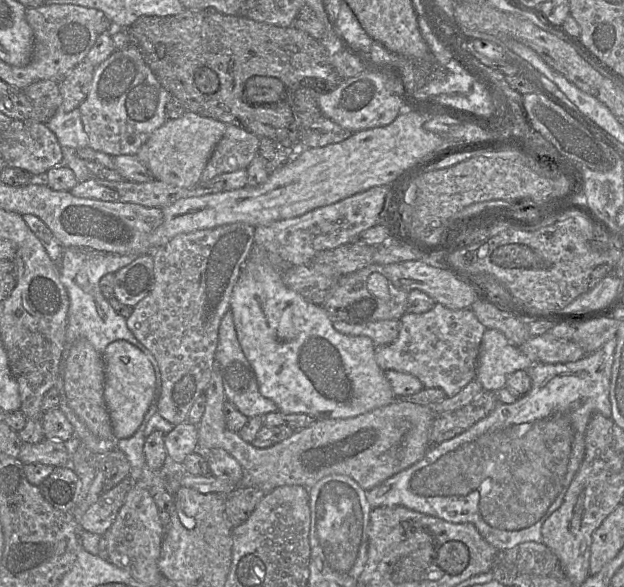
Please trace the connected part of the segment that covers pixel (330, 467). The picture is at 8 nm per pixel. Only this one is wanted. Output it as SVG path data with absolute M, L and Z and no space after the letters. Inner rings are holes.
M215 353L215 368L212 373L211 379L209 384L207 385L207 388L205 389L205 395L207 399L207 404L205 407L205 412L203 414L203 417L198 425L198 448L195 452L203 452L205 455L214 448L222 448L226 450L231 456L233 456L242 466L242 469L245 473L245 481L251 482L253 486L256 486L260 489L262 489L264 492L269 492L277 487L281 486L287 486L287 485L300 485L302 487L307 488L308 490L313 487L319 480L322 478L329 476L329 475L347 475L351 477L353 480L355 480L361 488L363 488L365 491L372 489L373 487L379 485L386 479L390 478L391 476L395 475L396 473L410 467L411 465L418 462L421 458L424 457L424 455L428 452L429 448L431 447L430 441L429 441L429 432L432 426L433 421L436 418L436 415L431 409L431 406L427 405L420 405L416 403L412 403L403 399L396 399L392 403L376 408L374 410L371 410L369 412L363 413L361 415L358 415L356 417L346 418L346 419L320 419L316 420L313 424L311 424L309 427L301 429L296 431L291 437L288 439L285 439L284 441L281 441L279 443L275 443L271 447L268 448L257 448L253 446L251 443L244 441L239 433L231 431L226 424L225 420L225 414L224 414L224 405L227 401L225 391L224 391L224 385L223 385L223 378L221 375L220 370L216 367L216 353Z

